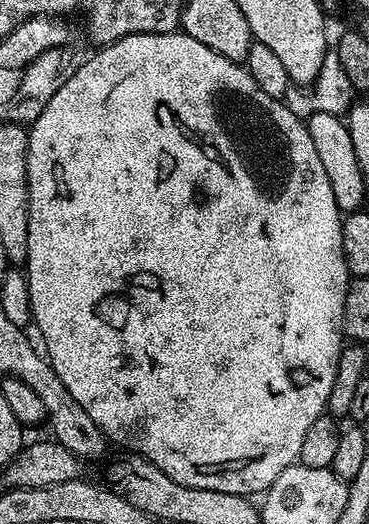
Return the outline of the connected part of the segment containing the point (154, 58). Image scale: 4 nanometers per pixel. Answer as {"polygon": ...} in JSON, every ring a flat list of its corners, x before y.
{"polygon":[[172,32,172,33,170,33,170,34,134,34,134,35,133,35,133,36,125,36,125,37,124,37,124,38,122,38,122,39,121,39,121,40,117,40,117,41,116,41,116,42,114,42,114,43,113,43,113,44,109,44,109,45,108,45,108,46,100,46,100,47,98,47,98,49,96,49,96,50,95,50,95,51,94,51,94,52,95,52,95,53,96,53,96,54,95,54,95,55,93,55,93,56,92,56,92,58,91,58,91,59,89,59,89,60,88,60,88,62,83,62,83,61,80,61,80,62,79,62,79,63,78,63,78,65,76,65,76,67,75,67,75,71,74,71,74,72,73,72,73,76,69,76,69,80,65,80,65,84,61,84,61,88,57,88,57,92,56,92,56,93,55,93,55,95,53,95,53,97,51,97,51,99,50,99,50,100,49,100,49,104,45,104,45,108,44,108,44,109,43,109,43,111,42,111,42,112,41,112,41,116,37,116,37,120,36,120,36,121,35,121,35,122,32,122,32,123,30,123,30,126,29,126,29,133,28,133,28,136,27,136,27,175,28,175,28,176,29,176,29,196,30,196,30,197,31,197,31,199,30,199,30,200,29,200,29,252,28,252,28,253,27,253,27,261,26,261,26,263,25,263,25,273,26,273,26,276,27,276,27,283,28,283,28,284,29,284,29,300,30,300,30,301,31,301,31,317,32,317,32,319,33,319,33,326,34,326,34,329,36,329,36,328,37,328,37,329,39,329,39,334,40,334,40,336,41,336,41,337,43,337,43,346,44,346,44,347,43,347,43,346,42,346,42,349,43,349,43,350,44,350,44,351,45,351,45,357,46,357,46,359,47,359,47,361,48,361,48,362,50,362,50,363,51,363,51,366,52,366,52,368,53,368,53,370,54,370,54,372,57,372,57,376,59,376,59,377,60,377,60,378,61,378,61,384,65,384,65,386,66,386,66,388,69,388,69,393,70,393,70,395,72,395,72,396,73,396,73,398,74,398,74,400,77,400,77,402,78,402,78,403,79,403,79,404,81,404,81,406,82,406,82,407,83,407,83,408,85,408,85,412,87,412,87,413,88,413,88,414,89,414,89,417,90,417,90,419,91,419,91,420,93,420,93,422,94,422,94,423,95,423,95,424,96,424,96,426,97,426,97,428,98,428,98,429,99,429,99,430,100,430,100,432,101,432,101,433,102,433,102,434,103,434,103,435,106,435,106,437,107,437,107,438,108,438,108,439,110,439,110,441,111,441,111,442,112,442,112,443,113,443,113,441,115,441,115,442,116,442,116,444,117,444,117,445,119,445,119,446,124,446,124,447,123,447,123,448,122,448,122,449,123,449,123,450,124,450,124,451,127,451,127,452,130,452,130,453,133,453,133,454,138,454,138,455,139,455,139,457,141,457,141,458,144,458,144,459,145,459,145,460,149,460,149,461,150,461,150,462,152,462,152,464,154,464,154,466,156,466,156,467,157,467,157,468,161,468,161,472,165,472,165,476,169,476,169,477,170,477,170,478,172,478,172,479,173,479,173,480,177,480,177,484,185,484,185,485,186,485,186,486,188,486,188,487,189,487,189,488,213,488,213,492,229,492,229,493,230,493,230,494,242,494,242,495,244,495,244,496,259,496,259,495,262,495,262,494,263,494,263,493,264,493,264,492,266,492,266,490,268,490,268,488,269,488,269,487,270,487,270,486,271,486,271,485,272,485,272,484,273,484,273,480,277,480,277,476,281,476,281,472,285,472,285,468,289,468,289,467,290,467,290,466,294,466,294,465,296,465,296,463,298,463,298,462,299,462,299,453,300,453,300,452,301,452,301,444,302,444,302,443,303,443,303,442,304,442,304,440,305,440,305,436,306,436,306,434,307,434,307,433,308,433,308,432,309,432,309,428,310,428,310,426,311,426,311,425,313,425,313,424,314,424,314,422,315,422,315,421,316,421,316,420,317,420,317,416,321,416,321,415,322,415,322,414,323,414,323,413,325,413,325,411,326,411,326,410,327,410,327,401,328,401,328,400,329,400,329,392,330,392,330,391,331,391,331,389,332,389,332,388,333,388,333,376,337,376,337,360,338,360,338,359,339,359,339,354,340,354,340,353,341,353,341,351,342,351,342,350,343,350,343,347,344,347,344,345,345,345,345,335,344,335,344,333,343,333,343,309,344,309,344,308,345,308,345,292,346,292,346,291,347,291,347,284,348,284,348,281,349,281,349,275,348,275,348,272,347,272,347,265,346,265,346,264,345,264,345,252,344,252,344,251,343,251,343,249,342,249,342,248,341,248,341,228,342,228,342,227,343,227,343,219,344,219,344,215,343,215,343,214,342,214,342,213,341,213,341,211,340,211,340,210,339,210,339,209,338,209,338,208,337,208,337,200,333,200,333,187,332,187,332,186,331,186,331,185,329,185,329,176,325,176,325,168,324,168,324,166,322,166,322,164,321,164,321,159,319,159,319,158,318,158,318,157,317,157,317,148,313,148,313,140,309,140,309,132,308,132,308,131,307,131,307,128,306,128,306,125,305,125,305,122,304,122,304,119,303,119,303,118,302,118,302,117,300,117,300,115,297,115,297,114,294,114,294,113,293,113,293,112,289,112,289,108,285,108,285,104,284,104,284,103,283,103,283,101,281,101,281,100,280,100,280,99,277,99,277,98,274,98,274,97,273,97,273,96,265,96,265,92,261,92,261,88,257,88,257,80,253,80,253,76,249,76,249,72,248,72,248,71,247,71,247,67,246,67,246,65,243,65,243,64,240,64,240,63,238,63,238,62,234,62,234,61,233,61,233,60,225,60,225,56,217,56,217,52,213,52,213,48,205,48,205,44,200,44,200,43,199,43,199,41,197,41,197,40,193,40,193,36,189,36,189,35,188,35,188,34,185,34,185,33,182,33,182,32]]}

